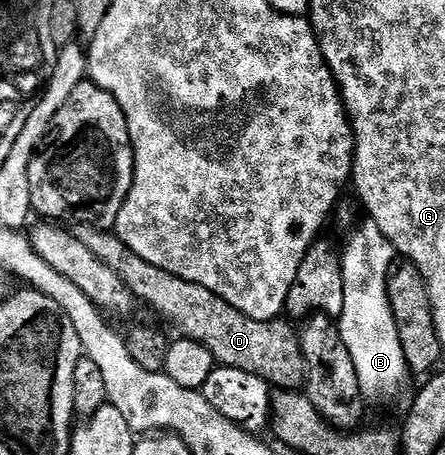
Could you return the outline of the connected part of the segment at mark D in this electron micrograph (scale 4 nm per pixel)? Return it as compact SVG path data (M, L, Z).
M97 227L81 229L84 230L79 230L80 241L122 279L133 298L153 305L177 329L176 333L181 338L194 340L208 348L217 366L249 372L276 389L299 390L305 384L306 370L300 338L297 330L292 330L284 319L250 319L250 315L238 311L226 303L226 299L214 295L214 291L162 271L162 267L154 267L154 263L146 263L146 259L142 259L142 255L134 255L134 251L130 251L130 247L126 247L115 232Z

